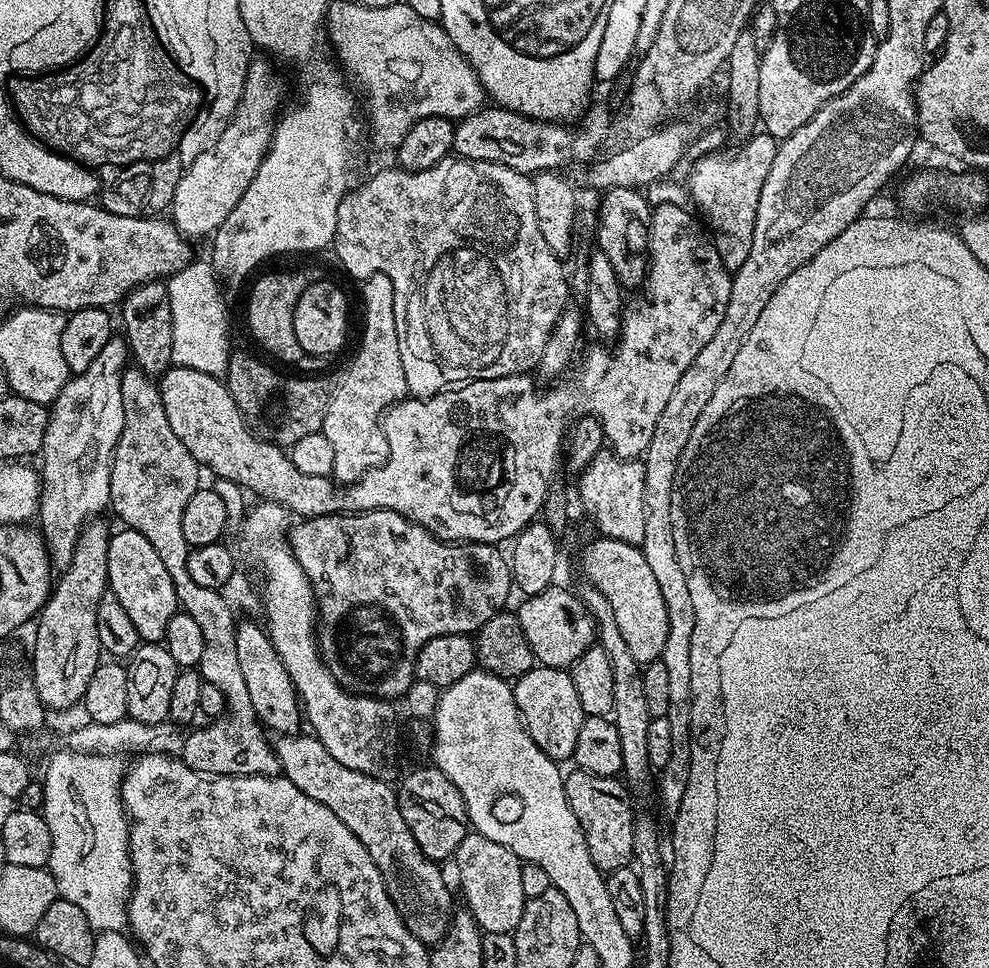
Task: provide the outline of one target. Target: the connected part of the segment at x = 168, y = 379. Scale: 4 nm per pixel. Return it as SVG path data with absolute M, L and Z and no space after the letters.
M660 204L652 208L652 217L648 220L648 275L642 288L644 296L638 297L637 300L630 301L629 299L627 301L626 307L623 309L619 337L614 344L616 349L613 352L608 349L610 348L608 346L602 346L606 348L592 348L588 353L585 351L575 361L574 367L567 375L557 379L551 386L544 386L548 388L539 388L531 380L533 377L528 374L523 376L503 376L502 378L490 378L489 380L469 380L466 384L453 386L438 393L436 396L405 398L399 404L393 404L382 417L382 427L385 433L390 434L390 447L386 462L382 466L362 474L362 478L358 478L353 484L343 485L333 479L332 476L318 477L317 475L300 474L294 466L291 455L281 445L271 444L268 440L261 440L249 428L230 394L227 383L221 377L202 374L202 370L173 366L163 376L159 377L160 401L166 410L166 419L169 420L174 434L178 434L178 439L182 441L182 446L186 446L186 450L190 450L190 454L196 459L197 464L203 466L207 471L209 468L214 474L213 477L221 480L233 480L235 484L240 485L251 495L253 492L256 498L261 501L282 506L293 517L335 516L337 514L369 512L370 510L381 508L382 510L394 510L406 517L407 520L413 520L418 526L422 526L428 532L434 533L439 540L467 542L469 545L491 544L493 546L499 545L501 543L499 540L511 541L527 524L533 523L541 515L544 502L553 487L552 475L556 472L556 464L558 468L566 433L577 415L596 416L600 420L605 441L607 441L611 451L615 452L618 458L640 460L645 450L650 446L650 438L654 438L654 426L658 426L658 418L662 415L662 409L666 407L666 402L670 402L670 394L674 394L674 386L678 386L678 378L682 378L682 374L686 374L686 366L690 366L690 362L694 362L694 358L698 358L702 346L706 346L706 342L710 342L710 338L714 338L714 334L722 322L722 314L726 314L726 302L730 302L730 286L732 285L733 273L728 272L726 266L722 266L722 258L718 258L718 250L713 246L709 233L702 227L701 221L695 215L693 216L680 204Z

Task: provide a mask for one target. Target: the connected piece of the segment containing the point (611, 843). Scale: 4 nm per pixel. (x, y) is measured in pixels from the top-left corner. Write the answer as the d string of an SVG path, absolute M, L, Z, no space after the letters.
M572 770L572 773L564 776L566 798L570 802L570 810L574 810L584 831L584 837L590 846L590 858L594 858L600 871L605 874L627 868L634 860L634 809L632 810L632 796L624 787L625 781L614 776L599 776L579 770Z

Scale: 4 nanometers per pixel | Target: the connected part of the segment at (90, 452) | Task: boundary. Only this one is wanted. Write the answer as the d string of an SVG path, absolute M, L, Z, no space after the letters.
M113 335L112 339L106 342L106 346L102 346L98 358L94 358L94 362L86 366L86 370L69 375L66 386L62 386L58 398L50 406L50 419L46 426L44 445L38 453L38 460L44 463L38 528L44 537L44 545L48 548L48 558L52 561L53 569L63 570L70 566L80 531L84 529L85 524L100 514L102 508L109 507L110 470L124 421L122 374L129 364L127 340L123 335Z

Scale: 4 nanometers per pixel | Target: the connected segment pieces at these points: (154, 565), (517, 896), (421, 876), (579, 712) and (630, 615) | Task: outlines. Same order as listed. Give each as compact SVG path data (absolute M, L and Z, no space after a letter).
M121 527L108 538L108 587L122 602L126 614L138 629L141 641L160 642L166 634L166 625L178 611L178 601L170 570L158 558L154 546L142 538L140 532Z
M469 831L456 848L454 865L460 875L460 888L464 891L467 911L472 913L481 933L506 934L515 932L522 922L522 910L526 899L522 890L522 861L506 846L490 842L482 834Z
M280 734L275 739L274 747L281 773L290 782L294 782L294 786L298 786L298 790L302 790L302 794L314 798L314 802L322 802L322 806L326 806L326 810L334 810L334 814L338 814L338 818L342 818L346 830L350 830L350 834L354 834L354 838L358 838L358 842L362 842L362 846L366 846L370 858L374 858L374 866L378 866L378 874L382 874L386 894L390 894L390 898L394 902L402 922L410 930L410 934L414 934L425 946L439 944L444 935L448 933L448 924L452 920L454 911L452 892L448 889L443 874L440 873L441 865L437 861L431 860L422 850L422 846L418 846L418 842L414 842L414 834L410 834L410 826L406 826L406 822L402 822L402 810L398 810L393 785L386 780L370 778L370 774L350 770L350 766L342 766L342 762L338 762L338 758L333 758L330 750L326 750L326 746L322 746L322 742L311 734Z
M534 666L525 676L515 681L512 693L530 738L534 738L534 742L538 742L538 746L550 759L557 762L571 761L574 746L578 746L578 730L582 730L582 722L585 718L582 702L578 702L578 690L574 690L571 671L562 668Z
M597 537L584 550L582 570L588 578L587 583L610 602L614 610L614 622L634 660L642 666L659 660L669 634L669 618L662 590L639 545L622 542L620 539Z

